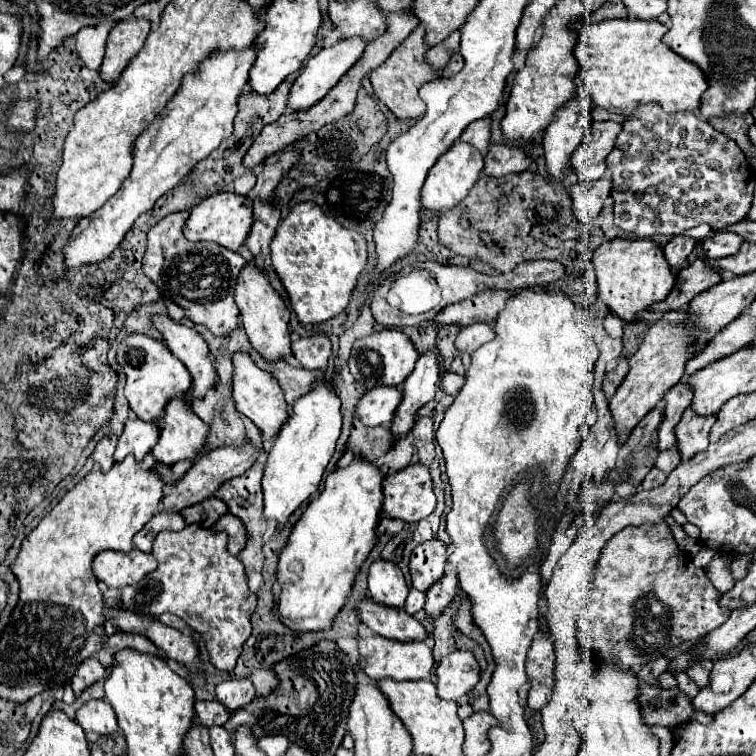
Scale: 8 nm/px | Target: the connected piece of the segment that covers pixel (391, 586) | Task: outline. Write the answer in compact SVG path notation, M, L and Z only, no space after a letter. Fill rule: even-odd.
M378 559L370 565L368 591L374 601L402 609L410 589L406 585L402 569L396 563L390 563L386 559Z

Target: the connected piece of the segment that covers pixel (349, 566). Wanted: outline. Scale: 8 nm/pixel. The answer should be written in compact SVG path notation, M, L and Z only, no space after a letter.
M352 459L352 463L346 467L334 467L334 471L330 471L330 475L326 477L326 485L320 497L310 501L302 519L294 525L288 537L288 545L280 551L280 563L278 563L280 593L276 595L276 615L290 629L298 633L328 629L336 613L346 603L346 597L352 589L352 583L362 563L366 561L368 553L378 541L376 527L382 517L382 499L384 499L382 479L384 479L382 469L378 465L366 463L366 459Z

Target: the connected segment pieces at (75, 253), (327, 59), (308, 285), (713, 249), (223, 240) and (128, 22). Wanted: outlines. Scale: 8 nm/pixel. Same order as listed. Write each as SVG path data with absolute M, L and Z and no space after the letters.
M254 47L216 53L200 65L198 75L184 77L174 99L170 99L164 111L152 121L148 131L138 137L134 145L134 167L130 177L122 183L122 189L118 189L98 211L80 219L78 227L72 231L70 243L64 247L66 267L98 263L110 257L134 221L152 209L164 193L184 181L194 165L208 157L220 141L232 133L232 123L238 113L238 97L248 83L248 71L254 59Z
M360 37L342 39L342 41L338 41L338 43L330 45L330 47L324 47L318 55L310 57L308 63L306 63L306 69L300 71L298 79L294 81L294 85L290 89L290 101L288 101L290 109L302 111L302 109L312 107L316 101L320 101L340 81L340 77L362 57L366 45L368 45L368 41L364 41Z
M306 201L296 205L278 225L270 241L270 261L278 273L298 321L322 323L340 315L350 303L358 277L368 263L368 245L362 233L344 229L320 205Z
M716 229L716 231L712 231L710 237L704 239L702 249L708 259L720 259L720 257L730 257L730 255L738 253L738 247L742 241L744 239L738 233Z
M220 193L208 195L200 201L192 211L184 227L184 237L188 241L214 241L230 251L238 251L240 245L248 239L250 229L254 223L254 203L248 197L236 193Z
M128 17L112 29L106 43L104 63L100 67L102 81L108 83L118 81L118 75L122 75L126 63L130 63L130 59L134 59L134 55L138 55L138 51L142 49L148 31L150 31L150 21L136 17Z

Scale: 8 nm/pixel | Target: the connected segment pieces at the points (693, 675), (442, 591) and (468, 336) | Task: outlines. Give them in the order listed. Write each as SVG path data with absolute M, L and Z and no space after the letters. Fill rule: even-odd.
M702 661L702 663L696 663L694 667L690 667L690 671L686 671L686 673L702 689L710 681L710 671L712 671L712 663L710 661Z
M444 575L442 579L438 579L438 583L434 583L434 587L430 587L426 591L424 611L432 617L438 617L450 605L450 601L456 597L456 593L458 593L458 577Z
M474 323L468 327L462 327L462 331L456 337L456 347L458 351L474 353L478 347L494 339L494 329L488 323Z

